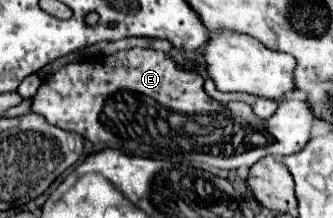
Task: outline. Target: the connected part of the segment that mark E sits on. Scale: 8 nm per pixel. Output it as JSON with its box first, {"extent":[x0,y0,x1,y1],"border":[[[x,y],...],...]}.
{"extent":[30,48,316,168],"border":[[[132,48],[120,54],[84,60],[76,64],[68,64],[60,68],[56,74],[48,76],[38,92],[32,98],[30,112],[44,116],[50,124],[72,130],[92,144],[104,142],[112,148],[122,148],[128,154],[144,156],[144,158],[160,158],[168,162],[186,162],[186,164],[208,164],[216,168],[240,168],[252,166],[264,156],[282,158],[288,154],[300,152],[310,140],[312,126],[316,116],[308,104],[306,94],[299,90],[288,92],[280,98],[276,116],[268,120],[256,118],[252,110],[244,102],[228,102],[220,104],[212,100],[204,88],[204,80],[196,72],[184,72],[176,68],[176,62],[170,54],[158,50],[140,50]]]}

